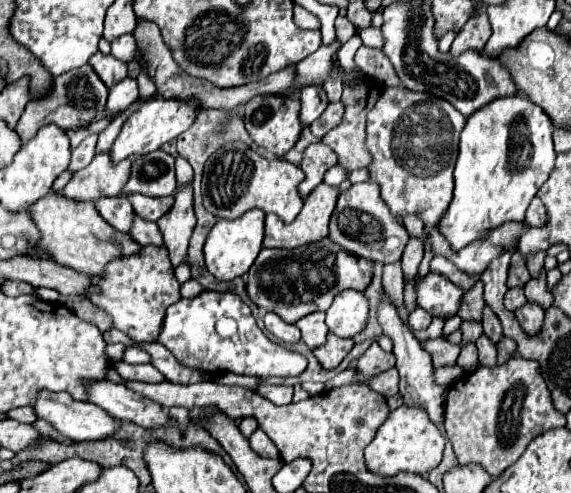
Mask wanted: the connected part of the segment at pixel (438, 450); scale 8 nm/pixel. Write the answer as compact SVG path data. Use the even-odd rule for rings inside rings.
M400 405L398 409L390 411L386 423L376 431L376 437L366 447L364 457L366 457L366 465L374 473L394 475L398 471L408 471L408 473L426 475L430 469L434 469L440 463L442 451L444 451L442 435L438 427L430 421L426 409Z

